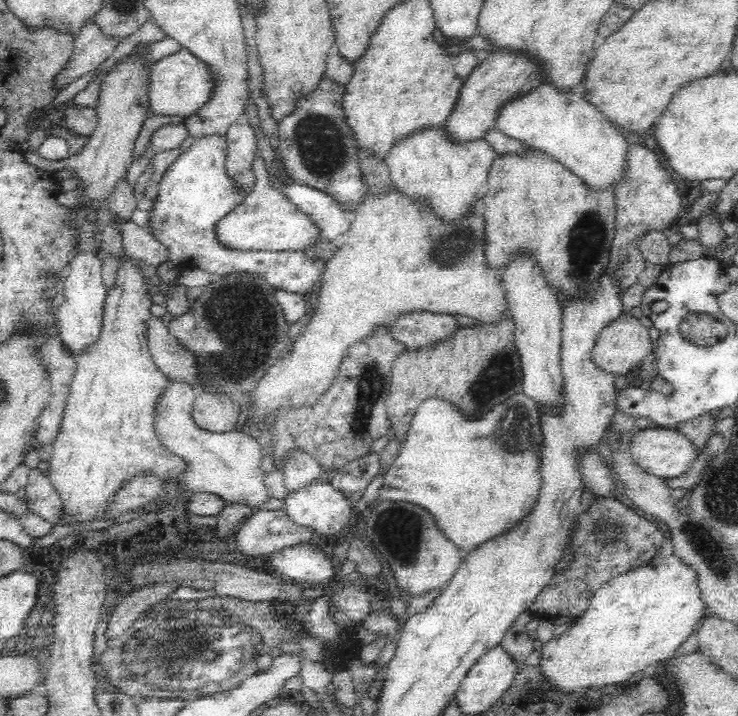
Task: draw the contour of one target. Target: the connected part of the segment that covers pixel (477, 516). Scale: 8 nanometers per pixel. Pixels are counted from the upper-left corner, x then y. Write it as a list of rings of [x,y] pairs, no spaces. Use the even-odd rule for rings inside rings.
[[[520,391],[480,416],[468,416],[448,399],[436,395],[423,399],[413,414],[398,456],[384,476],[379,500],[406,501],[429,510],[438,529],[458,546],[463,559],[483,542],[496,538],[520,522],[538,500],[539,451],[542,433],[539,406]]]

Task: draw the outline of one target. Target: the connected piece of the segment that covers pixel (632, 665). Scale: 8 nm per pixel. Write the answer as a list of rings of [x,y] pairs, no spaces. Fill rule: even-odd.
[[[676,555],[658,558],[655,562],[627,570],[605,582],[595,590],[588,611],[575,619],[574,626],[570,626],[560,636],[539,644],[542,654],[539,664],[541,673],[552,680],[552,686],[566,694],[601,689],[608,685],[626,686],[636,672],[642,672],[648,665],[674,656],[680,645],[705,620],[708,615],[706,610],[694,567]]]

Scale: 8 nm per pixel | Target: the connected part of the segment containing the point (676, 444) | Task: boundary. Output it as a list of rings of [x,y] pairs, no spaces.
[[[664,427],[635,430],[627,441],[632,461],[646,474],[656,478],[680,478],[688,473],[698,456],[698,448],[692,441],[676,429]]]

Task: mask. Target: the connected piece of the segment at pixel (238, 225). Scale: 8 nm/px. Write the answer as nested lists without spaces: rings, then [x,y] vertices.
[[[257,148],[254,153],[251,162],[251,170],[255,175],[254,186],[246,200],[218,222],[218,239],[224,245],[240,250],[312,253],[314,246],[322,240],[322,228],[309,214],[301,211],[280,191],[270,186],[266,162]]]

